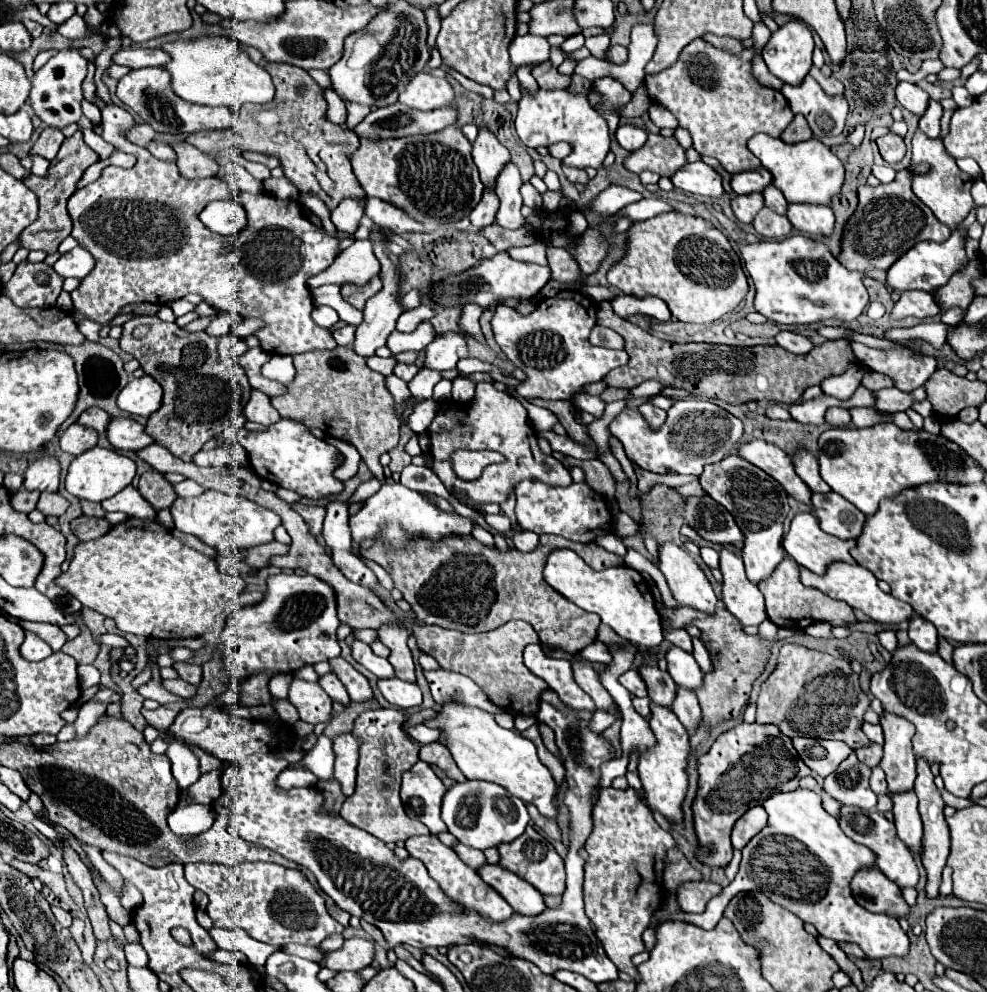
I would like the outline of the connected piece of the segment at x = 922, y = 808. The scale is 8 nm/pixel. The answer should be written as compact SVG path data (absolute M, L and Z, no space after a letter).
M916 755L916 771L918 771L918 777L916 777L916 783L914 783L914 791L918 795L918 811L922 815L922 823L924 823L924 837L922 837L922 865L928 873L928 881L926 881L926 897L938 897L938 885L940 885L940 875L942 875L942 869L946 865L946 859L948 859L948 853L950 853L950 837L948 837L948 825L946 825L946 819L944 819L944 801L940 797L940 791L938 787L934 785L934 775L930 771L930 765L924 757L918 757Z

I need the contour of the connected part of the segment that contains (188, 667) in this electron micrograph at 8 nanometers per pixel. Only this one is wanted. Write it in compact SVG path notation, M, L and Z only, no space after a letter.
M174 663L172 667L178 671L180 679L184 679L184 681L188 681L192 685L198 685L200 679L202 679L202 667L200 665L194 665L194 663Z

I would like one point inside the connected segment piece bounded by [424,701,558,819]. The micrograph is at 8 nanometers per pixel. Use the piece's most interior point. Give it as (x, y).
(483, 750)

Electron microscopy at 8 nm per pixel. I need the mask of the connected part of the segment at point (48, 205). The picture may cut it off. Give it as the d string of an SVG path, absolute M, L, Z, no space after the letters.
M76 131L72 137L68 137L62 143L56 159L50 163L50 175L48 177L30 175L28 179L24 179L24 185L28 185L38 197L40 213L38 213L38 219L20 233L22 247L26 247L26 249L42 249L46 253L58 251L58 245L72 231L72 221L70 221L70 215L66 211L66 203L68 203L70 195L76 191L76 183L80 181L82 173L96 161L98 161L98 155L82 141L82 131Z

